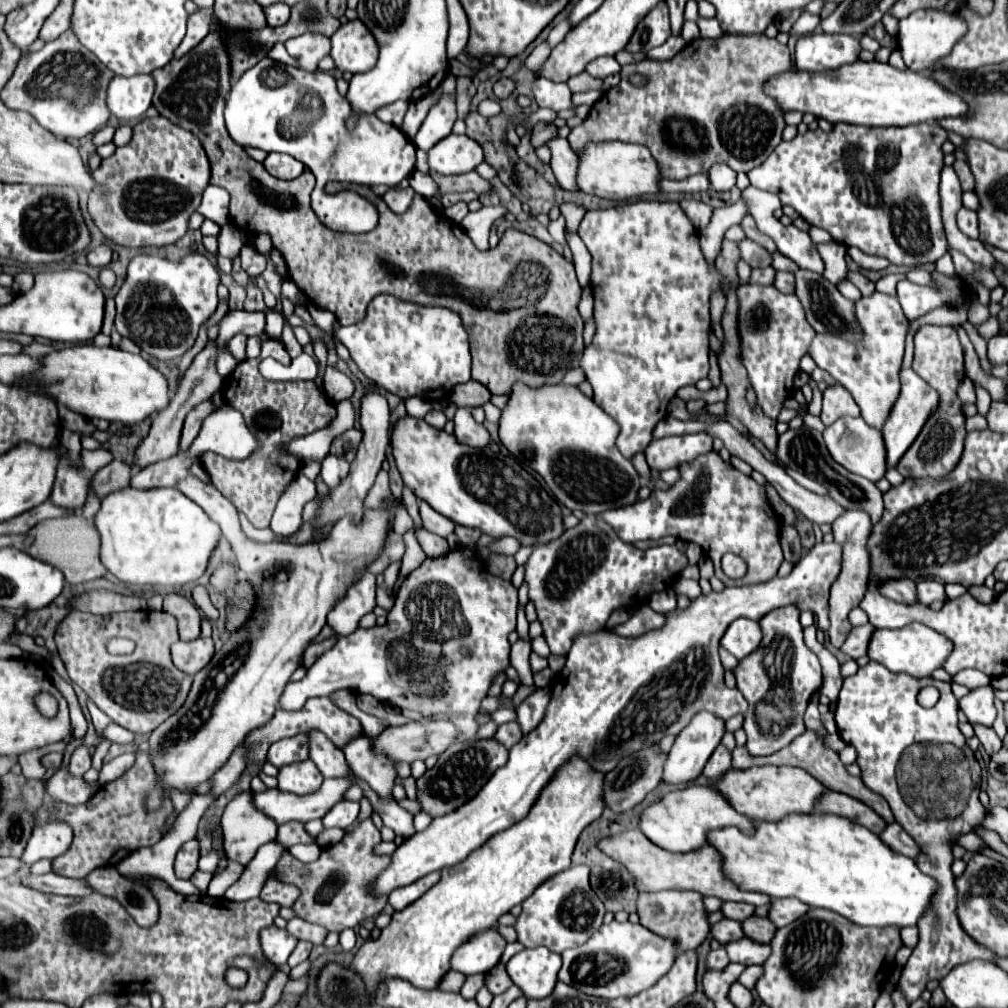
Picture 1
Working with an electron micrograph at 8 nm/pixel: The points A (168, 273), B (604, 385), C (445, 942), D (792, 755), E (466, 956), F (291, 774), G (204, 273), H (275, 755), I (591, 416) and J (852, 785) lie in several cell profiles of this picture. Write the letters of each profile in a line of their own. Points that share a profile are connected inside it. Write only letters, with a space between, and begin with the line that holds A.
A G
B
C
D J
E
F
H
I

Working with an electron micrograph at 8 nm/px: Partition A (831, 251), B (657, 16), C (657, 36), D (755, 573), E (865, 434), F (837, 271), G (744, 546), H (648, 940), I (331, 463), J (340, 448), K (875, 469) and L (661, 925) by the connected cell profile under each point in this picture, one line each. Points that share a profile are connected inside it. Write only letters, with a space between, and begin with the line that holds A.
A F
B C
D G
E K
H
I
J
L

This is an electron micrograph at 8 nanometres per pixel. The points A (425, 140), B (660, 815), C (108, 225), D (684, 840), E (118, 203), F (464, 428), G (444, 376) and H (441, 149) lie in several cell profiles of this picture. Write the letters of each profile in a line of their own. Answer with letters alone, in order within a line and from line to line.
A
B D
C E
F
G
H

